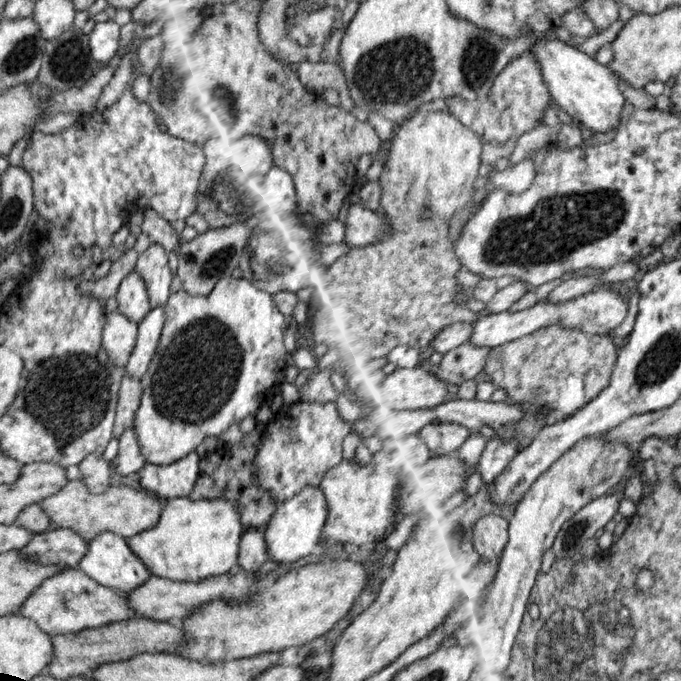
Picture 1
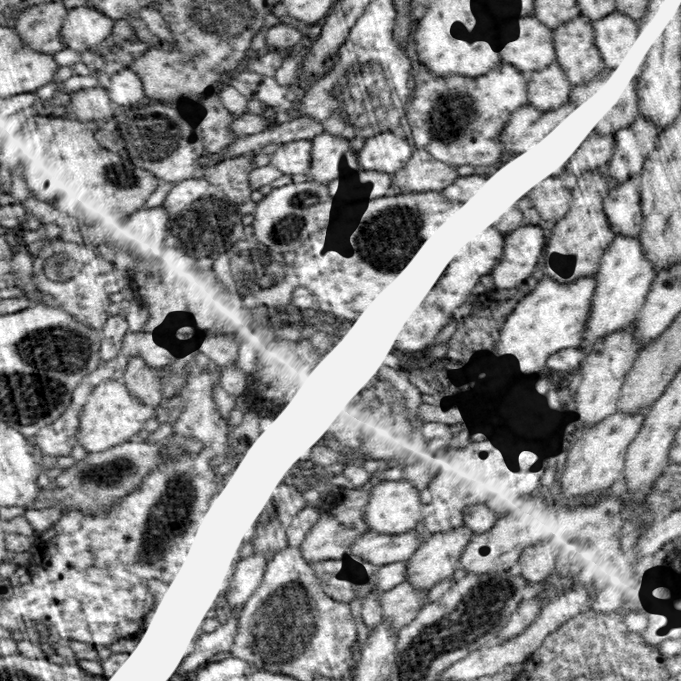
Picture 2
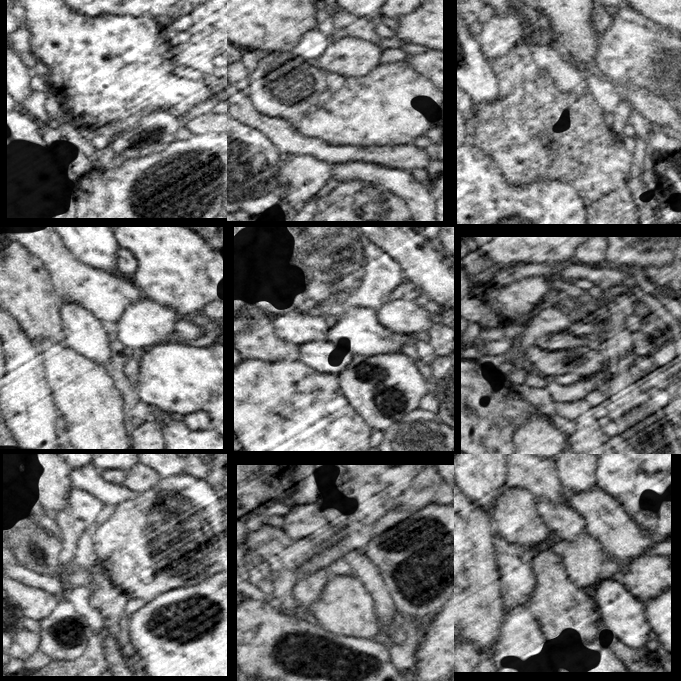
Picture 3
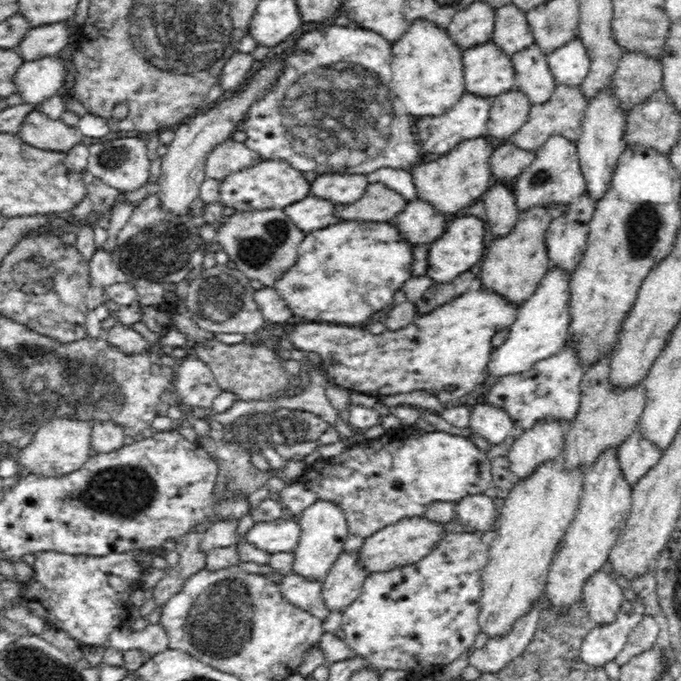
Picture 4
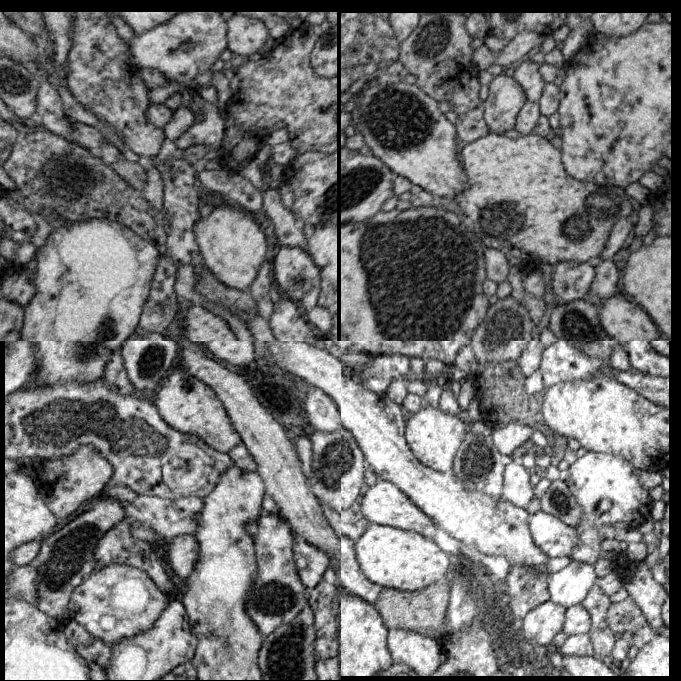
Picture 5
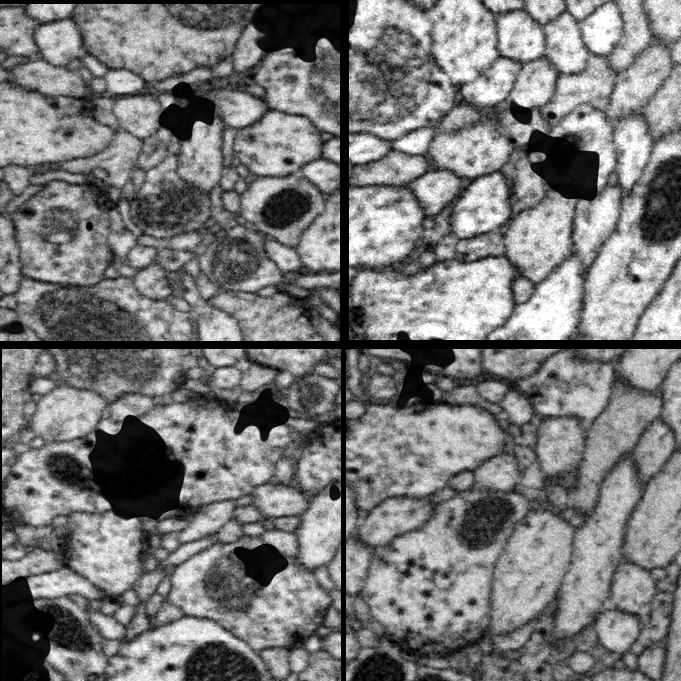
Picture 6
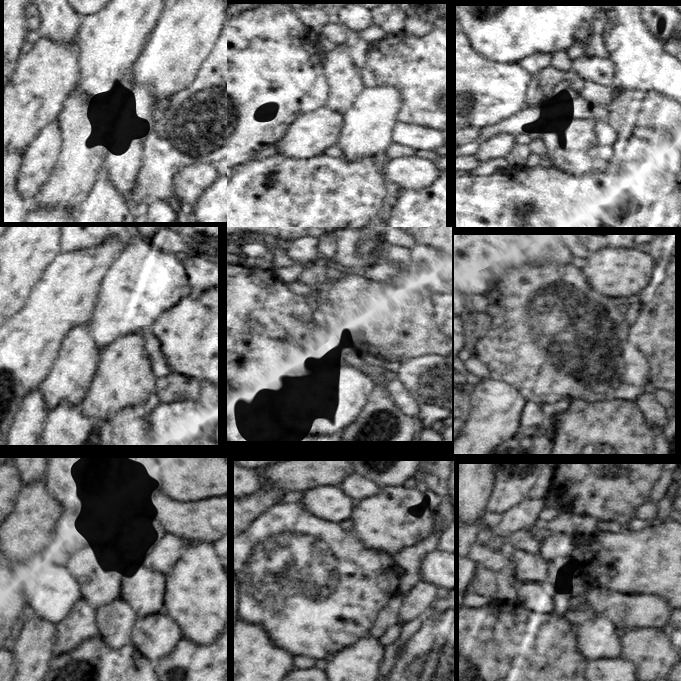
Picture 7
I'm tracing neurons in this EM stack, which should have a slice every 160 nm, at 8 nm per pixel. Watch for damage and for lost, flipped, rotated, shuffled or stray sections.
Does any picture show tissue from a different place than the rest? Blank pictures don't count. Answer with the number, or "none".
5

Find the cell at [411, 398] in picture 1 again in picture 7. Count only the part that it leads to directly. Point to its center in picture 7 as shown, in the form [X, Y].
[367, 130]

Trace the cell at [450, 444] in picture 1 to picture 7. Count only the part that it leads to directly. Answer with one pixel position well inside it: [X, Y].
[408, 171]

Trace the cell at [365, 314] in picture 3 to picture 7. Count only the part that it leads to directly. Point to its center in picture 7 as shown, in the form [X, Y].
[395, 518]

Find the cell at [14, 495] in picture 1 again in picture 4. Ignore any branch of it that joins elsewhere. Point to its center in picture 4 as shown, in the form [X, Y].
[450, 183]

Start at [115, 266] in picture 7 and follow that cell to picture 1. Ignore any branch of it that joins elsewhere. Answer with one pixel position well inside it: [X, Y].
[111, 564]

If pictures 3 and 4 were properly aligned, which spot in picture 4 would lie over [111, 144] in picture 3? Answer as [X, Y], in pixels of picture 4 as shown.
[67, 673]

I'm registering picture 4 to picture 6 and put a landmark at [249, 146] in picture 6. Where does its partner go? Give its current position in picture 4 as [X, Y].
[225, 191]

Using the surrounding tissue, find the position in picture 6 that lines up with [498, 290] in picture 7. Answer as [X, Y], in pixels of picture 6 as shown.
[177, 390]

